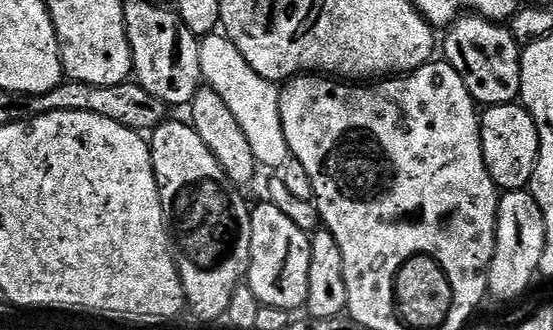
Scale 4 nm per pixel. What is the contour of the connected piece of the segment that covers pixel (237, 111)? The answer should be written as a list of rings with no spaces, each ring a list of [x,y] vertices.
[[[214,32],[200,39],[199,68],[204,85],[207,85],[231,108],[235,120],[239,120],[239,128],[247,136],[251,144],[251,152],[255,152],[258,167],[273,166],[279,168],[291,156],[287,136],[283,136],[283,120],[279,112],[280,89],[269,82],[247,60],[243,60],[243,52],[235,48],[235,44],[224,33]]]

